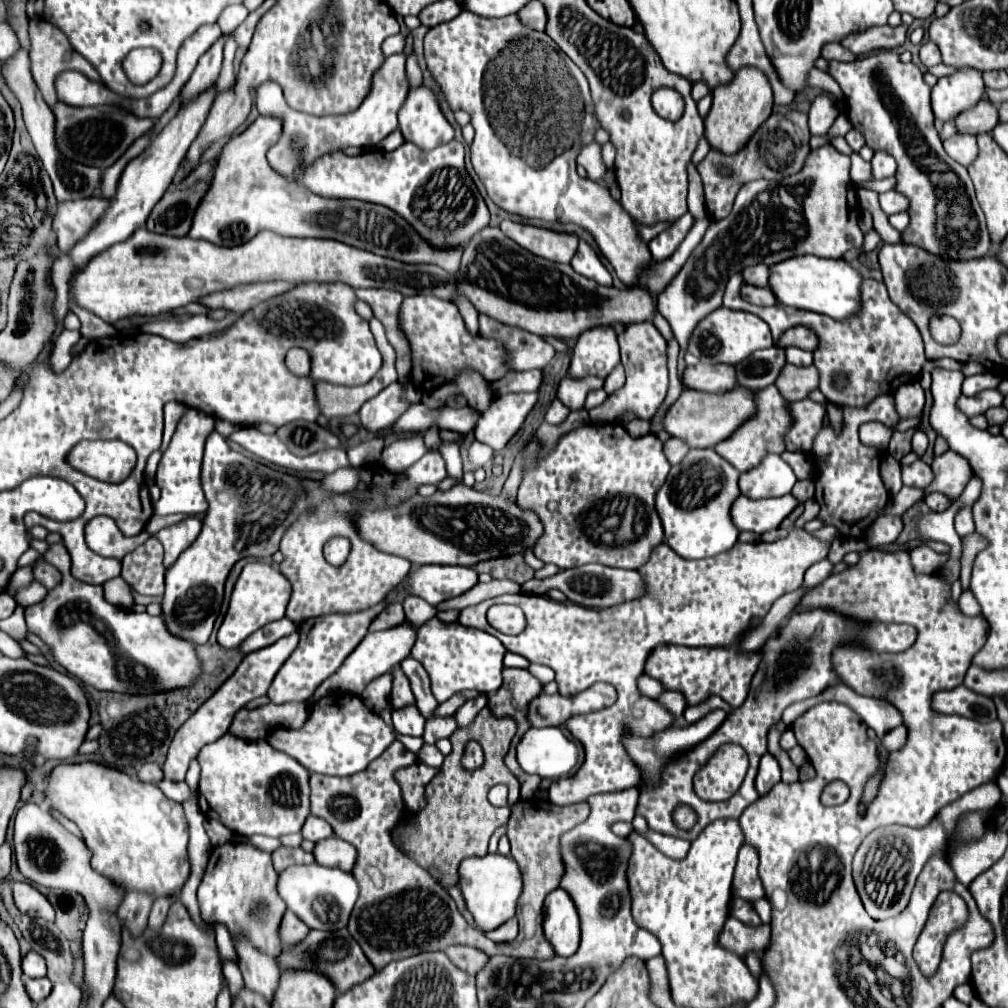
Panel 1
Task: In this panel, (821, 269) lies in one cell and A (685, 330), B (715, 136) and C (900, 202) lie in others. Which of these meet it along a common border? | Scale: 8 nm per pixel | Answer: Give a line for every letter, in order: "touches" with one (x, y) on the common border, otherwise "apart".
A: touches (807, 254)
B: apart
C: apart

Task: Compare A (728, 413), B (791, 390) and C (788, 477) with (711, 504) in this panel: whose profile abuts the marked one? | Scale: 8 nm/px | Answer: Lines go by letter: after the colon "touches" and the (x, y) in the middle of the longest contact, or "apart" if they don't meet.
A: touches (703, 448)
B: apart
C: touches (738, 484)

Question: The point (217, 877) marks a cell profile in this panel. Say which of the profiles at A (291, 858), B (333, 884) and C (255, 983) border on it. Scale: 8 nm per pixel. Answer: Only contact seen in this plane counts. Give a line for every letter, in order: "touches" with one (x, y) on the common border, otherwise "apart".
A: touches (272, 864)
B: touches (279, 894)
C: touches (256, 949)

